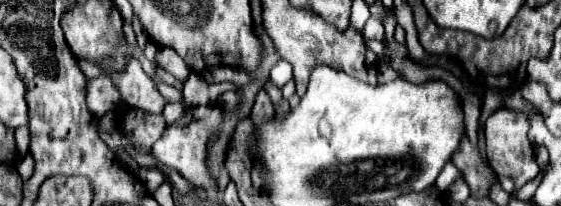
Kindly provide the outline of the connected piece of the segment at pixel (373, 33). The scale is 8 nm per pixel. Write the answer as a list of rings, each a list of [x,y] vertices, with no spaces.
[[[371,17],[363,29],[363,37],[383,41],[383,21],[379,17]]]

